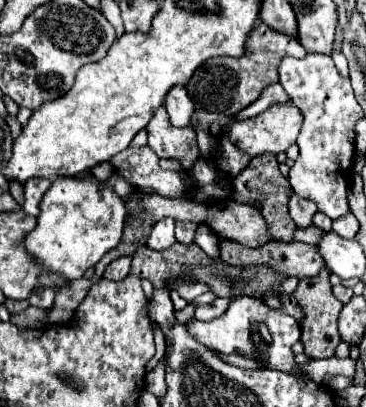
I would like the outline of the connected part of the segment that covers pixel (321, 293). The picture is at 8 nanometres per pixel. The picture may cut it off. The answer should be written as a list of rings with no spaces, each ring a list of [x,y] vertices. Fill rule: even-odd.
[[[323,269],[317,277],[301,279],[299,287],[293,291],[293,297],[305,311],[305,319],[301,323],[301,343],[305,345],[305,353],[311,359],[323,359],[333,357],[335,349],[339,345],[339,331],[337,331],[337,317],[343,307],[343,303],[333,295],[331,283],[329,283],[329,269]]]

